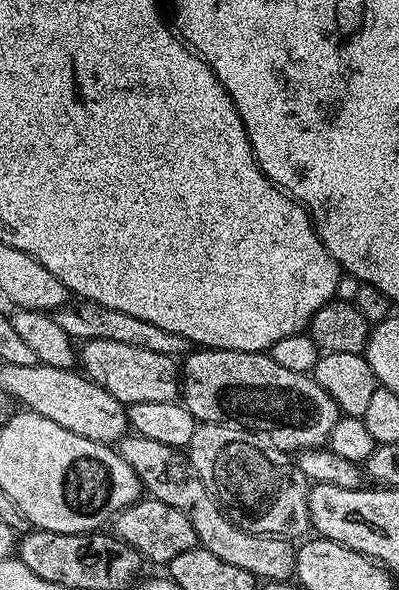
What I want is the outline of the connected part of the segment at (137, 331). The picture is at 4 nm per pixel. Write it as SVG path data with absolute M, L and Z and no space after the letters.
M71 300L66 306L54 311L53 316L61 327L61 332L65 332L80 343L89 340L117 340L121 344L146 348L149 352L161 352L174 359L186 355L189 350L189 343L185 336L177 336L177 332L157 328L157 324L149 324L149 320L140 320L138 316L129 316L129 312L117 312L117 308L105 308L105 304L86 300Z

